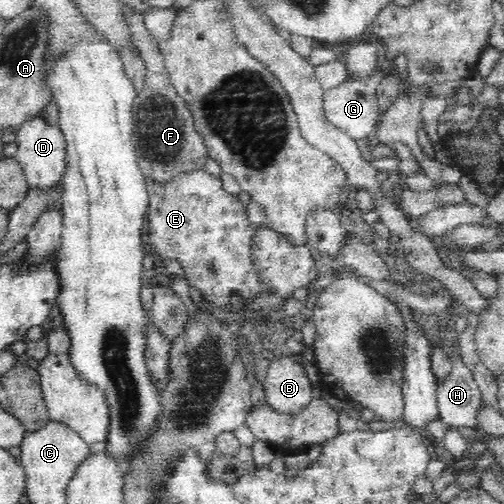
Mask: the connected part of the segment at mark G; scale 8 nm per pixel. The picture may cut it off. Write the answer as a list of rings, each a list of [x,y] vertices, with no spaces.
[[[372,72],[372,76],[366,78],[351,78],[345,84],[332,88],[323,94],[323,107],[325,115],[354,140],[360,138],[371,138],[376,131],[374,126],[378,122],[378,94],[376,89],[384,77],[384,73]]]

